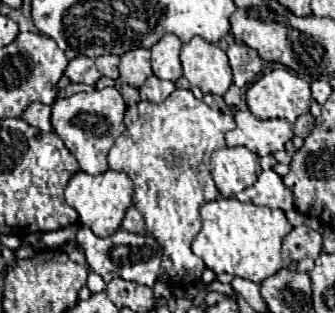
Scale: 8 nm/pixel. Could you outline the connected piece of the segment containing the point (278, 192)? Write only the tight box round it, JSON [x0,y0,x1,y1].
[234,171,294,211]

